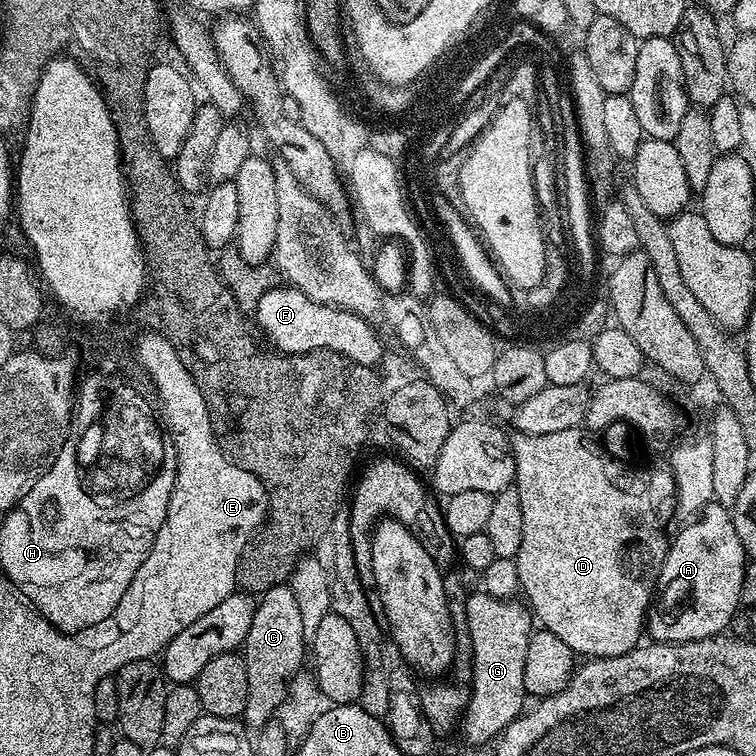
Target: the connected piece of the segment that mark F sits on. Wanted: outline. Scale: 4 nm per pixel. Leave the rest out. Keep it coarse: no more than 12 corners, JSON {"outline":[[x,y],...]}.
{"outline":[[291,286],[256,304],[275,351],[334,350],[379,365],[367,319]]}

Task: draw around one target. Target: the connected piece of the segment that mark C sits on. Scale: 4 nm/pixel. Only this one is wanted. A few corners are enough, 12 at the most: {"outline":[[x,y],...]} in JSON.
{"outline":[[287,583],[259,597],[242,645],[242,720],[277,715],[306,664]]}

